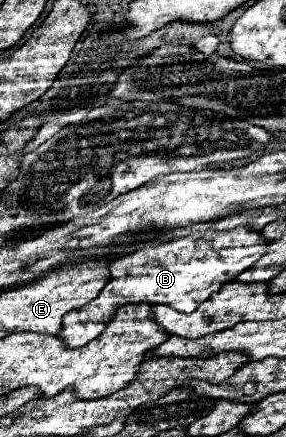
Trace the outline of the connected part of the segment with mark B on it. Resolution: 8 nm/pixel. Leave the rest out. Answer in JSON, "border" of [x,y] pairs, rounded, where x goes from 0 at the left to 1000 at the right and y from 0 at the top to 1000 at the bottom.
{"border":[[[846,513],[797,531],[724,526],[587,554],[538,554],[497,572],[420,586],[378,604],[385,641],[357,659],[350,677],[308,691],[308,700],[245,709],[224,723],[203,773],[217,773],[238,796],[280,796],[308,787],[364,755],[406,705],[434,696],[580,696],[622,714],[678,714],[685,700],[727,686],[734,673],[762,668],[783,645],[818,641],[846,622],[839,609],[874,609],[909,586],[895,563],[916,558],[923,545],[895,526],[867,522],[867,513]]]}

